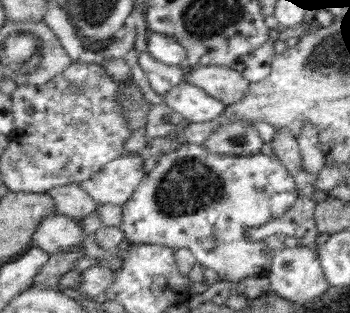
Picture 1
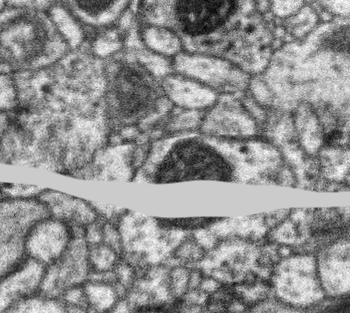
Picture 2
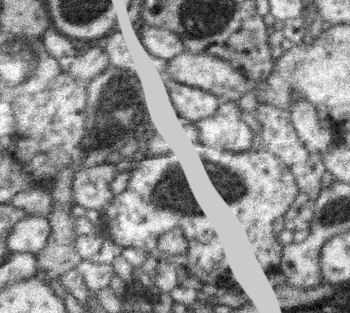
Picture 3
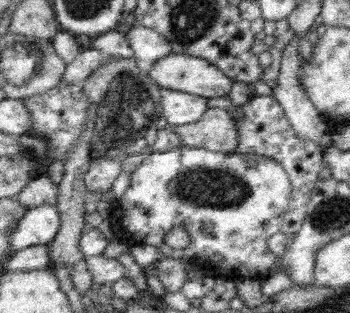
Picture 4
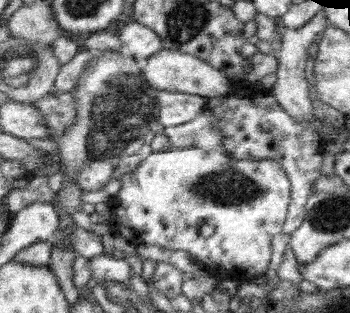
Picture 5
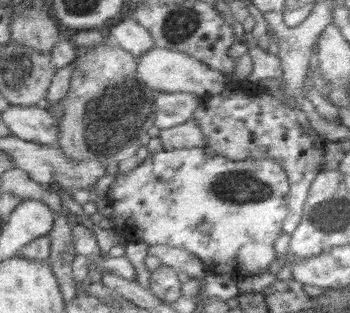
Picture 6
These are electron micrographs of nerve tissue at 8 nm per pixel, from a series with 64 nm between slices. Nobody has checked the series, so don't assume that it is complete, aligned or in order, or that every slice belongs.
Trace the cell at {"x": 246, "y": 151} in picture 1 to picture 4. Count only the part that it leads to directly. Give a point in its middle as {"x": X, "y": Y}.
{"x": 219, "y": 131}

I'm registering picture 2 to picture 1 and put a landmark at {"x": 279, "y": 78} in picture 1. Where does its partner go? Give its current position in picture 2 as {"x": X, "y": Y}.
{"x": 279, "y": 70}

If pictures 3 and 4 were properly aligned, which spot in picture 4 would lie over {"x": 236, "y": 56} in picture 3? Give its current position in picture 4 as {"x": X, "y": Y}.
{"x": 228, "y": 60}

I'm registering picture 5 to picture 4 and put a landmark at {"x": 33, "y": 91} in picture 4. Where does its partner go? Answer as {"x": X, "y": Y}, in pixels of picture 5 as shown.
{"x": 33, "y": 91}

